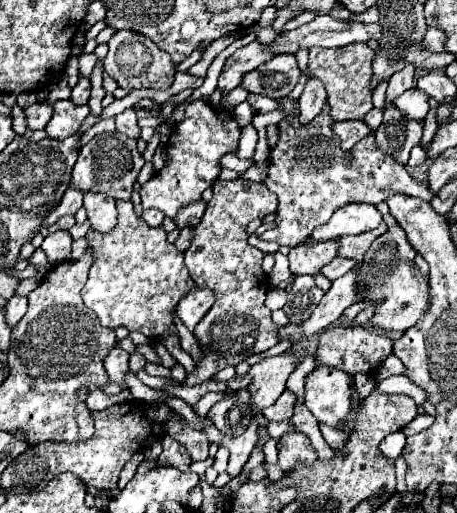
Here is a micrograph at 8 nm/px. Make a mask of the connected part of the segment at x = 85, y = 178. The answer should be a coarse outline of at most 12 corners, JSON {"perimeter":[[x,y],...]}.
{"perimeter":[[100,133],[80,149],[80,191],[130,199],[144,157],[134,139]]}

